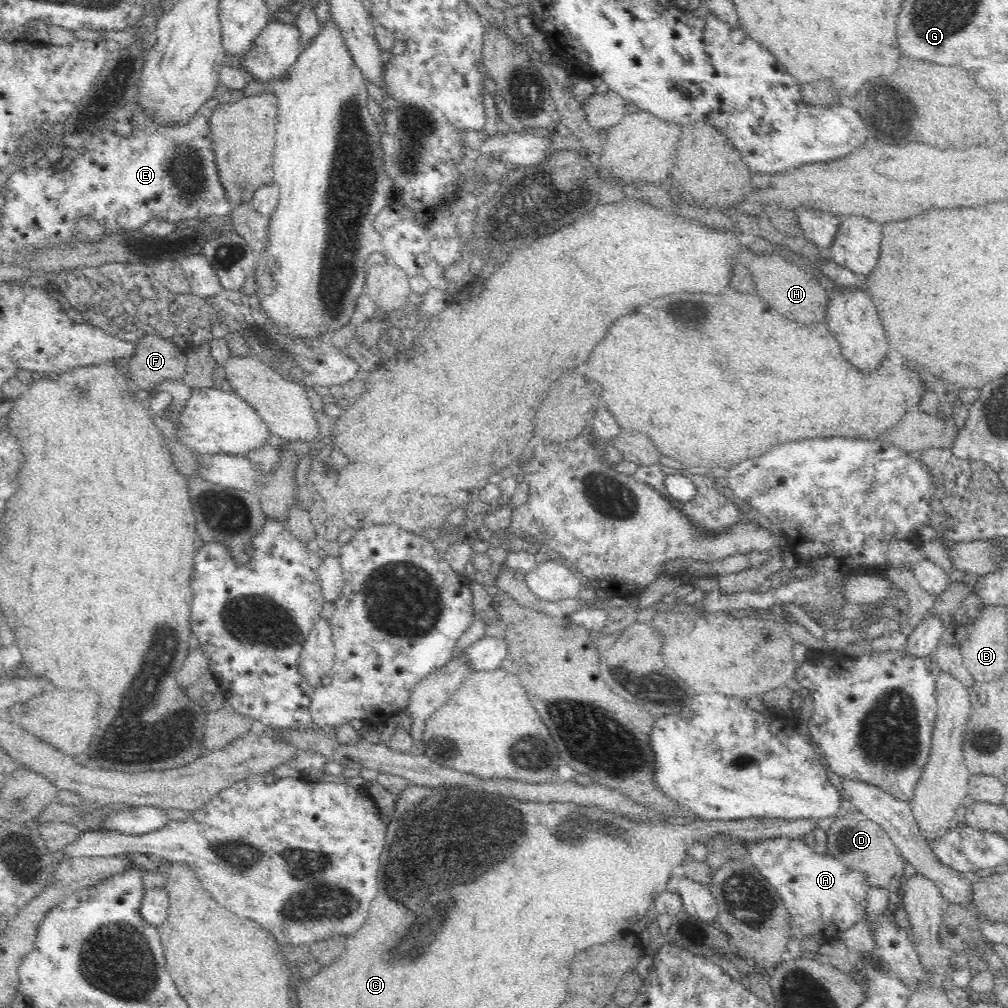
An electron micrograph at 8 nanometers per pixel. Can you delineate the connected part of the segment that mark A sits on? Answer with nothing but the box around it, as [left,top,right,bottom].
[748,837,871,938]

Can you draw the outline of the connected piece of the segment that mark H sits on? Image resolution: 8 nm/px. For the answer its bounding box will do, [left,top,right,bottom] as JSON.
[750,252,830,322]

